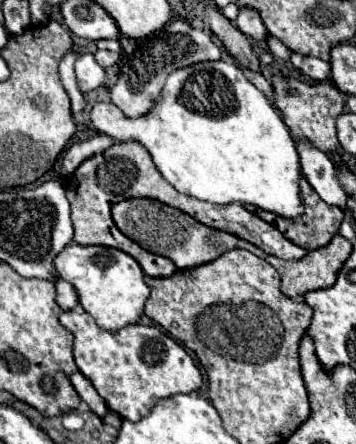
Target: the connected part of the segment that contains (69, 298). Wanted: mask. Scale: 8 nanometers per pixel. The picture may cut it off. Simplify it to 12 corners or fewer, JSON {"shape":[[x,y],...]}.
{"shape":[[57,277],[53,281],[57,303],[63,311],[79,305],[71,283]]}

